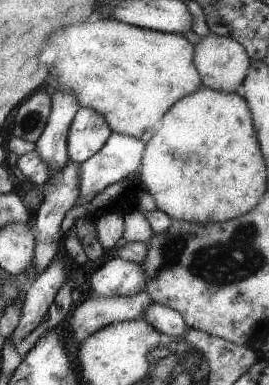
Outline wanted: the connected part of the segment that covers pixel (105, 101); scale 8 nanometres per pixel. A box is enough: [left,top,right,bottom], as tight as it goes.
[39,16,203,142]

